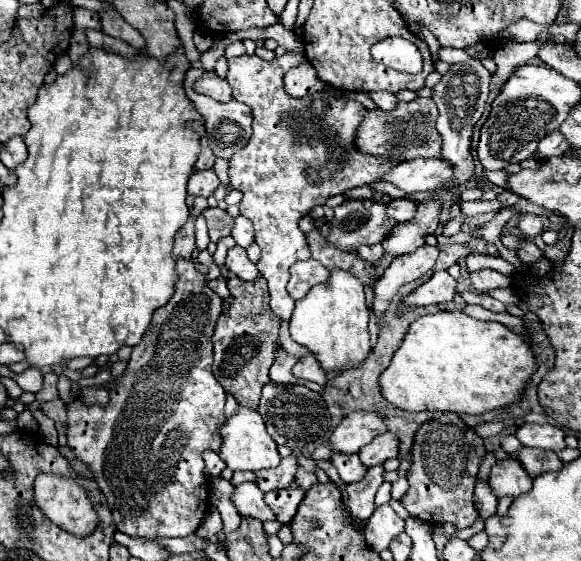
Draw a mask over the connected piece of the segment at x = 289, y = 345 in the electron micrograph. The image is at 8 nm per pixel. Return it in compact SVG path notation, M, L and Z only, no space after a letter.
M289 321L281 322L279 335L280 345L289 354L297 355L300 358L310 354L310 351L307 348L297 344L295 341L291 339L289 333Z

